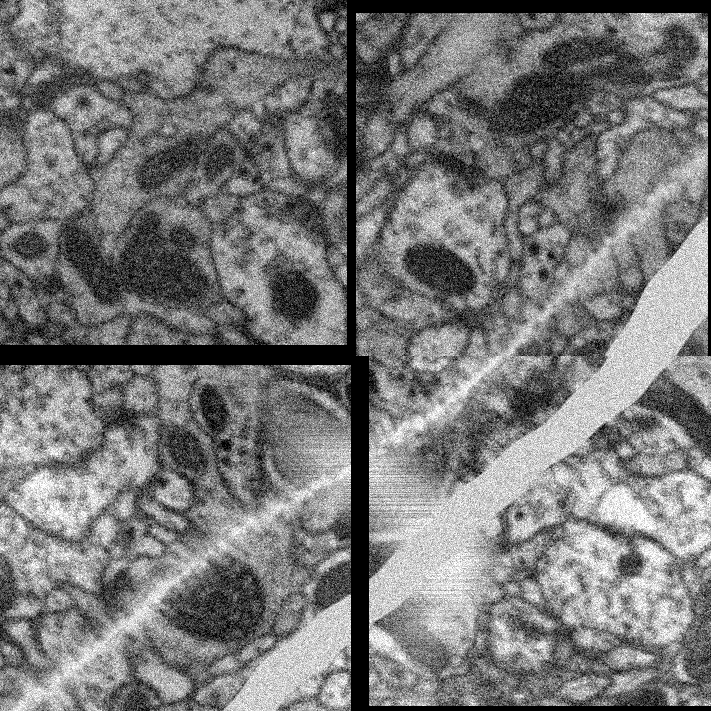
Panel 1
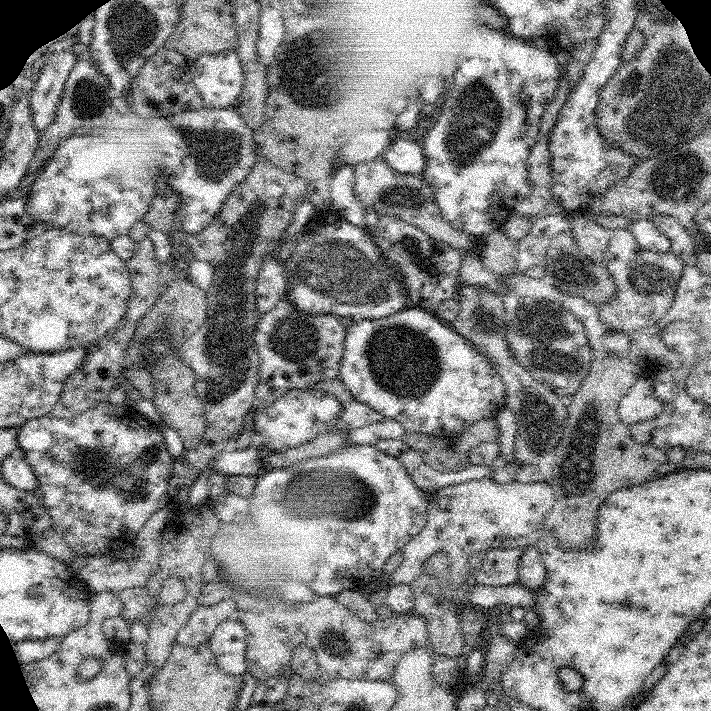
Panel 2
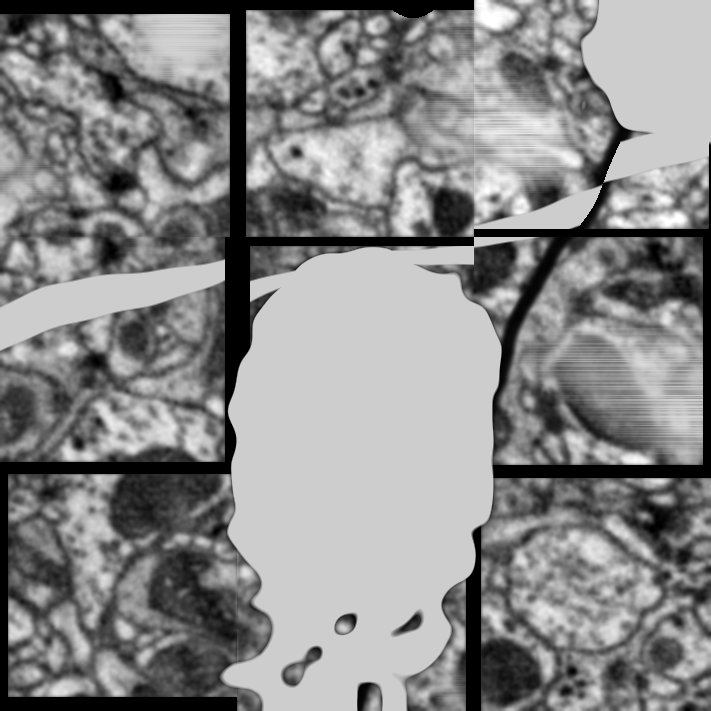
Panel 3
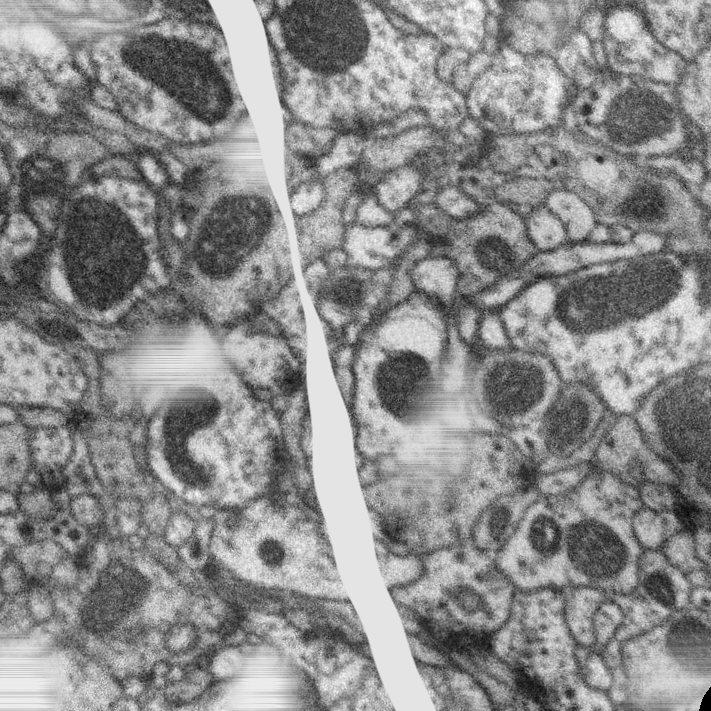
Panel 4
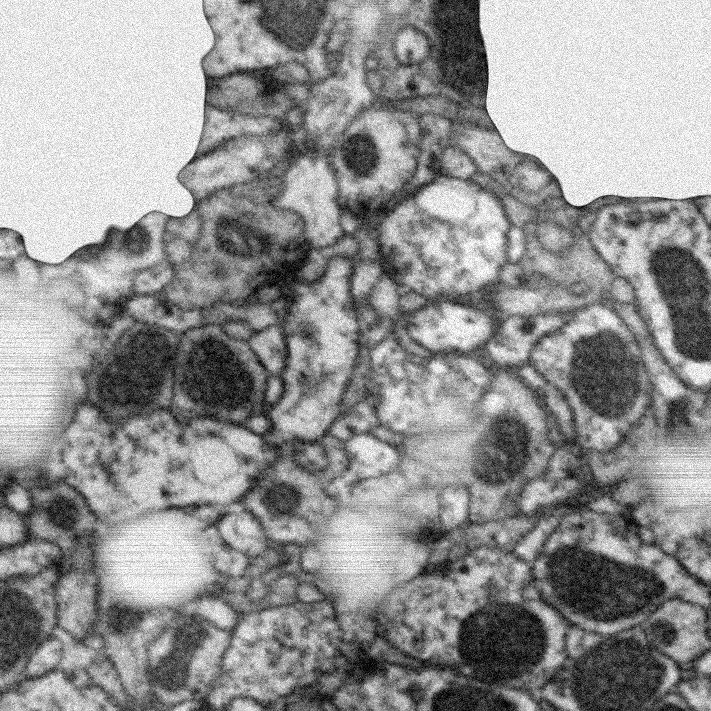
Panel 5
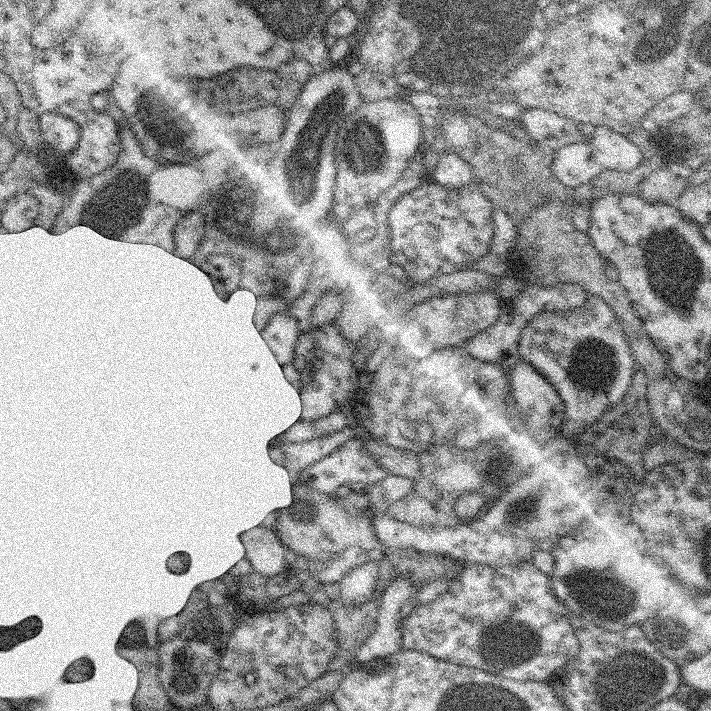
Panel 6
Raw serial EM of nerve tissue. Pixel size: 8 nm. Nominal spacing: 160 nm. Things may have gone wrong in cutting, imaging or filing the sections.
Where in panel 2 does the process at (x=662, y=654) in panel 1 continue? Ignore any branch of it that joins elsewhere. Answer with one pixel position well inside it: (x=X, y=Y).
(x=15, y=158)

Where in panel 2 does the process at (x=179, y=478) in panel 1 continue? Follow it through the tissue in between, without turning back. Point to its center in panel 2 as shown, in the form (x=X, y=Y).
(x=404, y=156)

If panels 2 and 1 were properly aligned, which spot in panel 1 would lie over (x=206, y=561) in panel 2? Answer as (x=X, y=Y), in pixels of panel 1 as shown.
(x=566, y=269)

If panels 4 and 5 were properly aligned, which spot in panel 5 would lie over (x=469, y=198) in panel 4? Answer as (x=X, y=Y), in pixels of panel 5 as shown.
(x=309, y=534)

